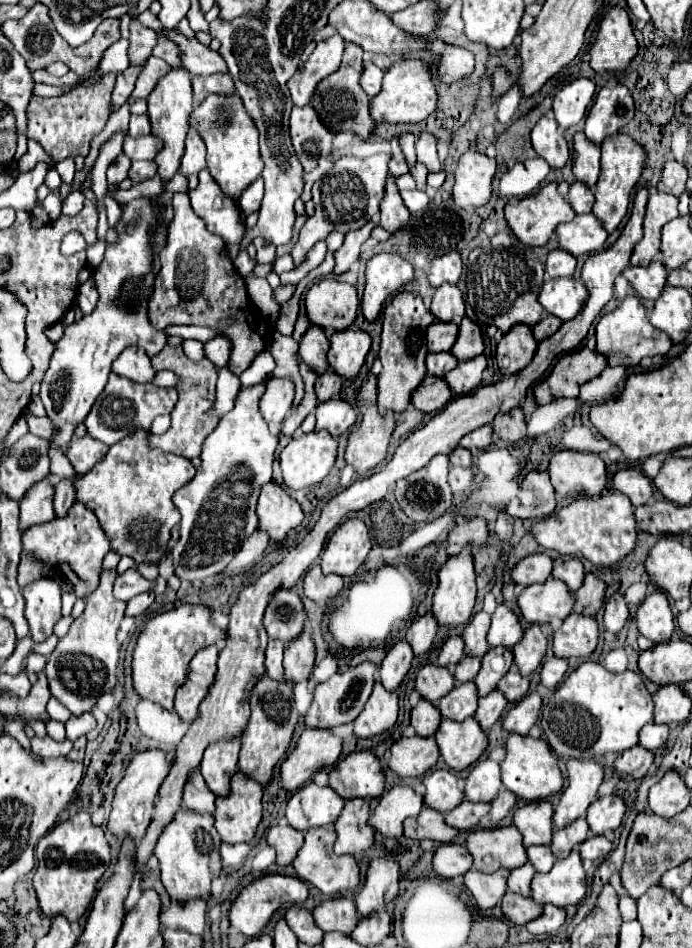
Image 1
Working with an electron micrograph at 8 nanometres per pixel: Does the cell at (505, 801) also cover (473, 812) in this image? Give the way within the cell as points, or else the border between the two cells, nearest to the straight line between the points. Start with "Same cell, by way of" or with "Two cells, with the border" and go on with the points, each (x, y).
Two cells, with the border (478, 828), (480, 820), (490, 813), (490, 810), (492, 809), (491, 803)

